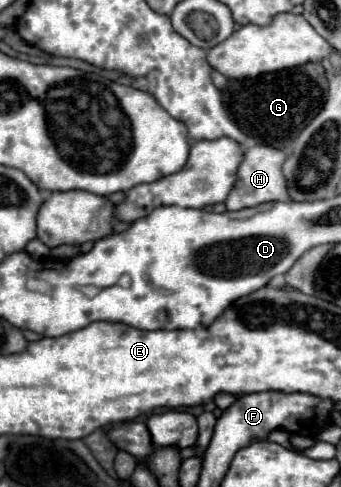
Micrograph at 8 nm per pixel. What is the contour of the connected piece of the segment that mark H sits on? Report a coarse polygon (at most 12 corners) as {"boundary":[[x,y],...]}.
{"boundary":[[267,145],[245,149],[227,211],[287,201],[281,165]]}

